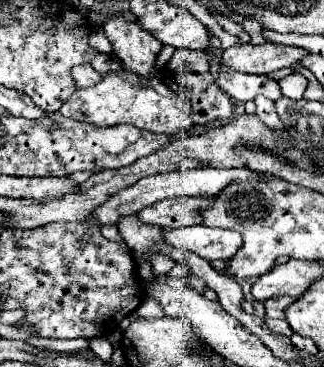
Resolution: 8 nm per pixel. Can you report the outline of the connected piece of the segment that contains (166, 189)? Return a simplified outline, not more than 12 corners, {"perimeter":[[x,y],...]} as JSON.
{"perimeter":[[249,169],[157,173],[111,195],[87,221],[119,217],[167,197],[219,195],[259,179]]}

